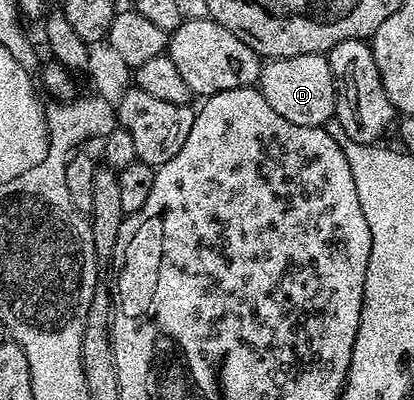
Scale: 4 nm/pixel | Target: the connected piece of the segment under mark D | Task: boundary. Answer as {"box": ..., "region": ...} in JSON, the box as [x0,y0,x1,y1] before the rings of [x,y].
{"box":[258,54,336,128],"region":[[[298,54],[294,58],[269,59],[261,67],[258,87],[262,98],[286,122],[294,122],[294,126],[310,126],[322,128],[336,115],[336,83],[334,74],[330,70],[330,62],[324,54]]]}

